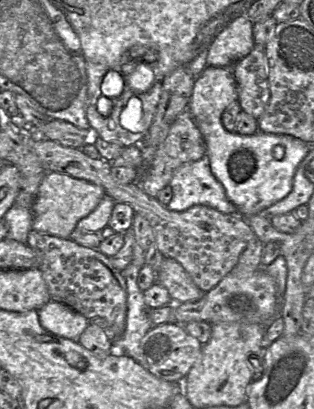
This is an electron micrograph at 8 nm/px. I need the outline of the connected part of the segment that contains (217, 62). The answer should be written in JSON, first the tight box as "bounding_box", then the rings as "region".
{"bounding_box":[207,16,255,68],"region":[[[245,16],[231,21],[208,47],[207,66],[231,68],[255,47],[253,23]]]}

